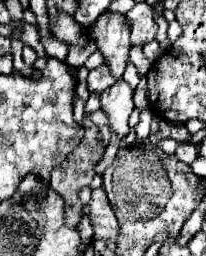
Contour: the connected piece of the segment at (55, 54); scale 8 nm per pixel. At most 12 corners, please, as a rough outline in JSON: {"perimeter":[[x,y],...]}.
{"perimeter":[[40,38],[50,58],[66,60],[68,46],[60,40]]}

